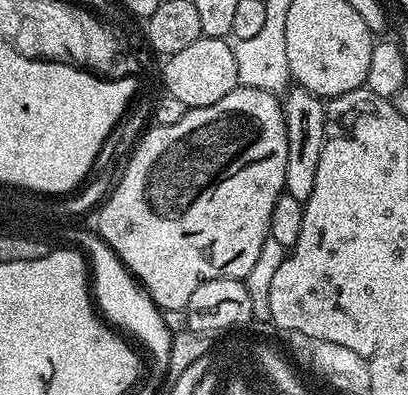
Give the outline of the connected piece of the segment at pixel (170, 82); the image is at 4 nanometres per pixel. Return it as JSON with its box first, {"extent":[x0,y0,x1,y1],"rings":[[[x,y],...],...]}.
{"extent":[165,36,239,109],"rings":[[[202,36],[191,42],[179,54],[168,57],[165,64],[165,89],[170,96],[179,98],[186,109],[202,108],[219,102],[219,98],[227,98],[239,85],[233,44],[228,39],[216,36]]]}

